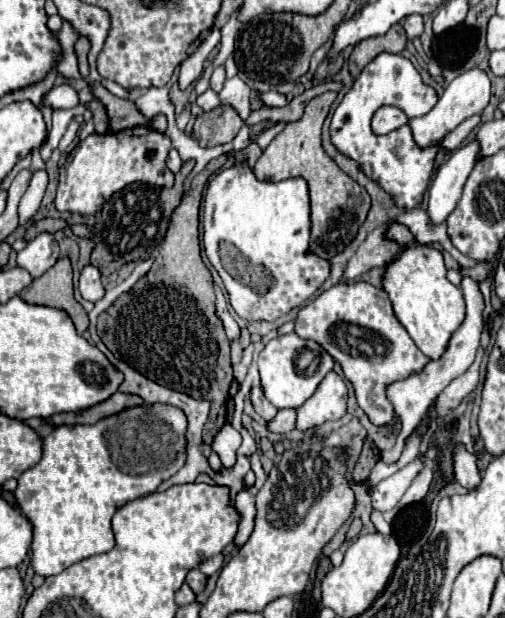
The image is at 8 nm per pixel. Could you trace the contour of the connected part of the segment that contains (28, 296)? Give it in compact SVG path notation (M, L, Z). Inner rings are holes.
M60 259L42 277L34 279L20 293L20 299L32 305L56 307L66 311L80 335L88 329L88 313L82 309L72 293L72 267L68 259Z

